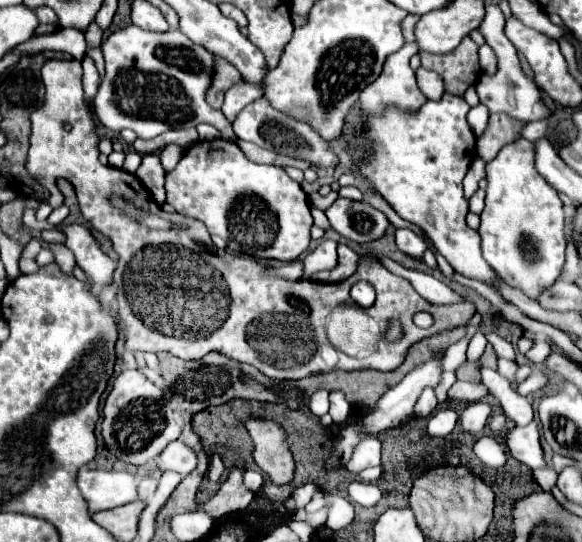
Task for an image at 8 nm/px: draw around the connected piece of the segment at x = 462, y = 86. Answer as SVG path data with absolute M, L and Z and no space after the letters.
M466 37L452 53L448 55L434 55L434 53L420 53L422 67L436 71L444 83L448 93L462 95L468 85L474 85L480 65L478 65L478 45Z

